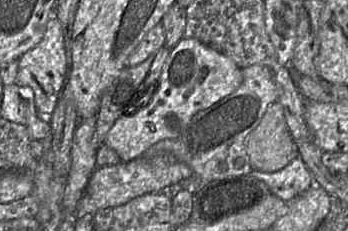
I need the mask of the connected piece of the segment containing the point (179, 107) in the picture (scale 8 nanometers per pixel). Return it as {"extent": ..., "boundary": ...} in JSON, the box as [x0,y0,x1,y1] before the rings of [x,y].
{"extent":[105,38,242,161],"boundary":[[[183,38],[170,49],[148,104],[114,121],[105,143],[122,161],[139,158],[160,140],[178,137],[193,115],[236,91],[242,81],[242,69],[231,58],[197,39]]]}

